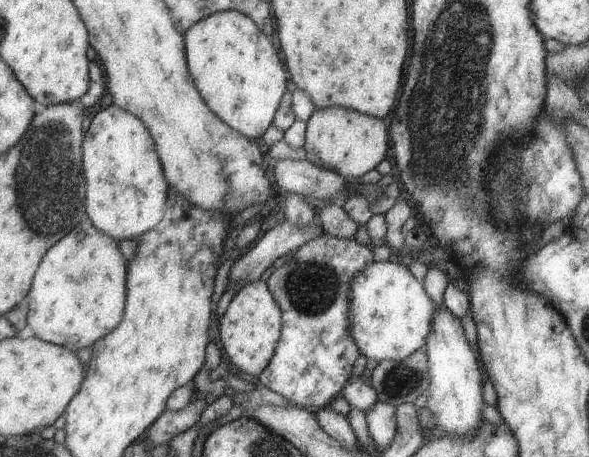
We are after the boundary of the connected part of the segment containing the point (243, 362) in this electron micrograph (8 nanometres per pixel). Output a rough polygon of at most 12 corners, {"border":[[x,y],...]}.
{"border":[[263,280],[240,288],[220,319],[230,361],[260,375],[281,336]]}

